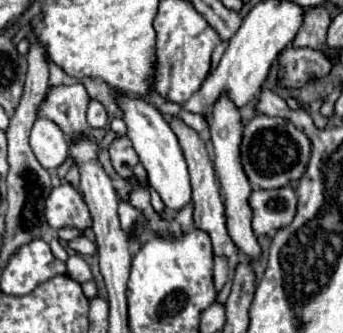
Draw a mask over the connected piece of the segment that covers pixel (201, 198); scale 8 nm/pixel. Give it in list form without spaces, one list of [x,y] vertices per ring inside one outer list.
[[[174,115],[168,123],[170,123],[172,131],[178,137],[180,149],[184,153],[184,159],[186,159],[186,165],[188,165],[188,171],[190,171],[192,203],[194,203],[194,225],[198,229],[204,229],[210,235],[214,253],[228,257],[230,269],[234,269],[238,265],[238,261],[240,261],[240,255],[238,255],[238,249],[234,247],[234,243],[230,241],[228,233],[226,233],[226,225],[224,225],[224,203],[222,203],[222,197],[220,197],[220,191],[218,191],[218,181],[216,181],[214,169],[212,169],[212,159],[210,159],[210,153],[208,153],[208,145],[206,145],[206,141],[196,131],[192,131],[192,127],[188,127],[186,123],[180,123],[180,117]]]

